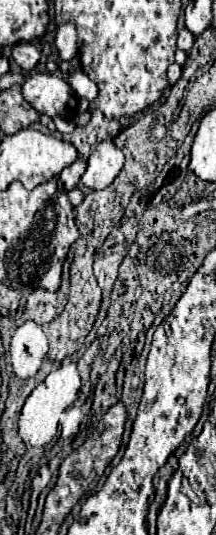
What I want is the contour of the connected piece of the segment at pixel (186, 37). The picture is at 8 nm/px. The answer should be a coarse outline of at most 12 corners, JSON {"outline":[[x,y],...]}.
{"outline":[[187,28],[179,30],[177,48],[189,52],[195,36]]}

